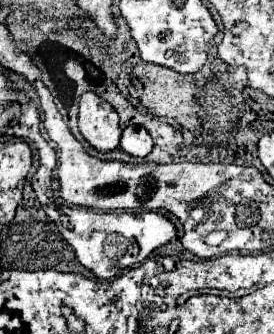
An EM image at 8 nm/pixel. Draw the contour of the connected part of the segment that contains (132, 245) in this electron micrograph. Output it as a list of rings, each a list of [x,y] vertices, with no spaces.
[[[62,207],[64,221],[60,221],[60,233],[66,243],[76,251],[78,261],[100,279],[112,279],[124,269],[142,263],[154,249],[166,245],[176,237],[176,227],[168,217],[156,211],[144,211],[134,215],[124,213],[102,213],[94,209]]]

